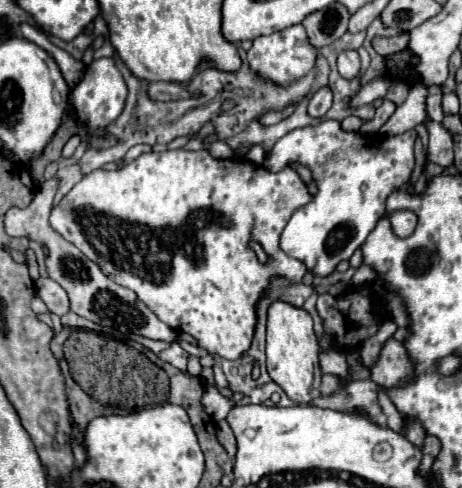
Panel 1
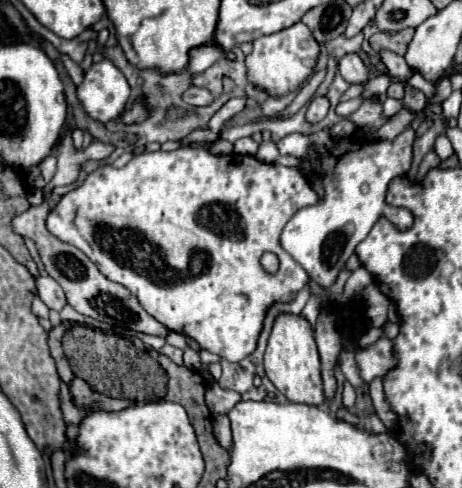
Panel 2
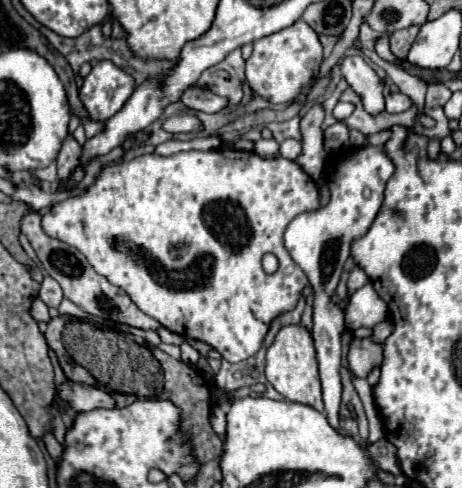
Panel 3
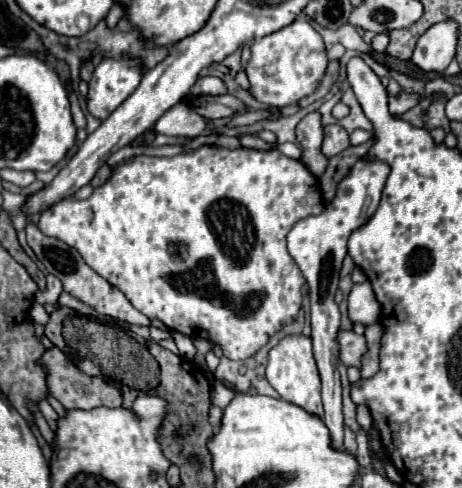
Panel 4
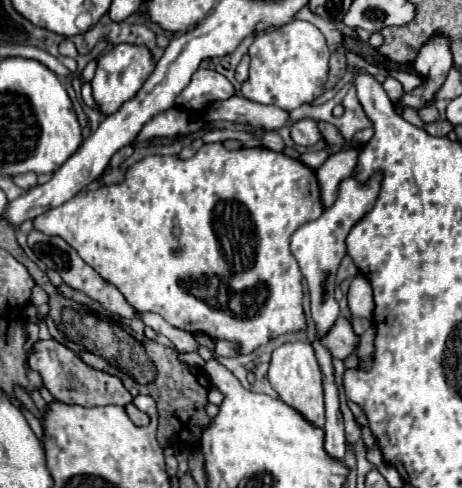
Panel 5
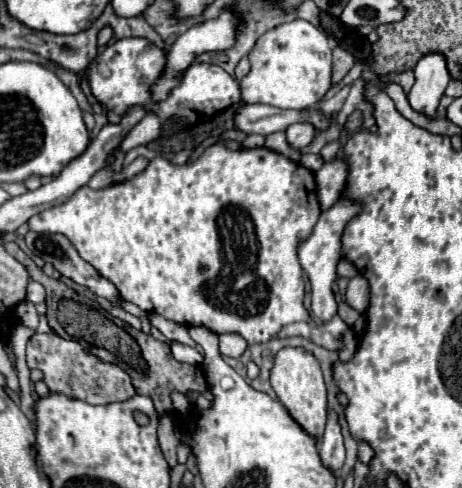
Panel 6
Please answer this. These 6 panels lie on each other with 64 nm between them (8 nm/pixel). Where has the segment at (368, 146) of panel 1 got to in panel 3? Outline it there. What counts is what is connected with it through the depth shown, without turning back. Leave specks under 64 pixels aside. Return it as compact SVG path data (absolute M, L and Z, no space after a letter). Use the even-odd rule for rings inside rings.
M284 140L280 144L280 154L284 158L298 158L300 152L302 152L302 148L300 148L300 142L298 140ZM382 146L374 148L360 148L358 152L340 154L334 162L336 172L332 174L332 166L328 172L328 186L330 186L330 202L316 210L316 212L304 212L296 216L284 234L286 250L290 252L292 260L304 270L308 276L312 290L314 290L314 348L318 358L318 370L322 380L322 398L326 408L326 418L332 428L340 428L340 364L342 364L342 340L340 334L344 330L344 312L332 304L334 290L338 286L342 266L346 258L350 256L350 244L352 240L360 238L370 224L374 222L382 198L384 198L384 186L388 178L394 174L394 164L384 154Z

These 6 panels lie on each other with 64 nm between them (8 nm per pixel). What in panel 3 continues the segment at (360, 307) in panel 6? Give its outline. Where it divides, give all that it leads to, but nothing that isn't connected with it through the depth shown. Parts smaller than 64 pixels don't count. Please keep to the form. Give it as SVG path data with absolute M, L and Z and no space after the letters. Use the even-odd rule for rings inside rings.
M368 282L350 296L350 304L346 308L346 326L352 330L360 326L374 328L382 320L386 320L386 302Z

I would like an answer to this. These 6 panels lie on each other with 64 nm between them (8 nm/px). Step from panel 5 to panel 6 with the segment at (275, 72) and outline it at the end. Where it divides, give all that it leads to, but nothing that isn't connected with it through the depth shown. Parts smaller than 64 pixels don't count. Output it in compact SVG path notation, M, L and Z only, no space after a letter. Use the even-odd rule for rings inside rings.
M292 20L268 30L248 56L252 68L240 82L246 104L302 110L320 102L332 86L332 48L326 34L306 20Z

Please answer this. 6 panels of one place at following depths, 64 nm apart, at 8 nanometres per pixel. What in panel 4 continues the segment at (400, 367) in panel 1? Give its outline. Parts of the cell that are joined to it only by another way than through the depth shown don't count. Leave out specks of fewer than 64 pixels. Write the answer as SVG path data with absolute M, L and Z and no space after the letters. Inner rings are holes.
M338 330L338 358L346 366L358 366L360 358L366 352L364 336L358 336L354 330Z

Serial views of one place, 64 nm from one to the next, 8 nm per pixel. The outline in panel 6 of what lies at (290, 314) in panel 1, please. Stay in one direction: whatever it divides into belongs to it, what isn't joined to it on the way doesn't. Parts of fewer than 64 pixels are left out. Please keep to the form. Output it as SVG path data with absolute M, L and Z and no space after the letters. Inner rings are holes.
M282 348L276 354L274 368L270 372L270 382L278 400L284 404L290 416L320 444L328 420L328 408L326 408L326 386L318 360L302 348Z

